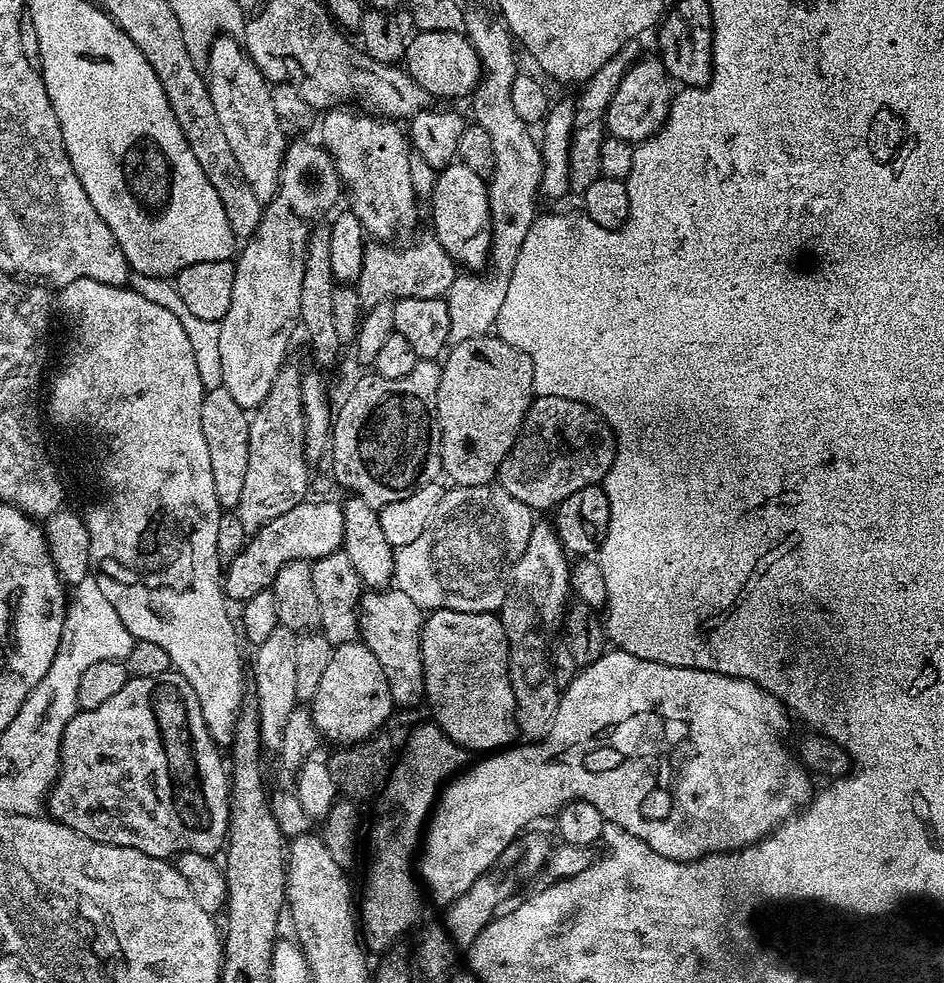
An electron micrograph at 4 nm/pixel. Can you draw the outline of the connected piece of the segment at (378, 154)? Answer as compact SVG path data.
M333 106L323 113L324 121L320 124L321 138L319 139L336 162L346 200L348 196L349 202L347 203L352 212L361 220L365 233L380 242L391 241L395 232L402 231L407 224L412 224L416 220L418 197L410 184L411 162L414 159L410 141L405 129L399 123L369 114L364 110L351 112L350 109L344 107L348 106Z

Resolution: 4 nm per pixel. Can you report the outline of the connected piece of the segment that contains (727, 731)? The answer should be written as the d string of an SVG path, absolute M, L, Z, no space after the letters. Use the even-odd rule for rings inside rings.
M606 650L601 654L593 664L583 665L577 671L576 677L561 691L560 701L558 702L558 710L554 714L554 722L550 726L550 730L544 735L544 739L539 742L528 742L523 746L525 748L516 748L517 746L509 746L499 754L484 754L479 758L473 758L465 749L456 744L443 730L440 729L435 723L427 722L428 724L420 724L408 736L408 741L404 744L404 753L400 756L400 761L395 761L394 767L391 769L390 775L386 780L386 789L388 788L388 804L392 809L388 812L388 817L385 818L384 824L388 829L385 830L384 836L380 836L376 840L376 845L372 848L372 861L368 864L368 873L364 876L364 901L359 901L358 904L358 920L362 925L364 923L364 930L362 926L362 936L365 941L369 940L372 944L392 944L399 938L403 932L408 932L420 920L420 911L424 908L424 892L420 889L420 880L416 877L416 864L420 867L420 876L424 879L424 884L428 888L433 888L436 891L436 896L445 902L453 902L459 899L460 896L466 894L472 887L474 882L480 876L491 873L493 871L496 859L511 846L512 843L517 843L518 837L523 833L527 824L532 819L542 819L544 817L551 817L553 814L560 811L561 808L571 805L577 800L585 800L590 802L590 806L598 806L598 810L604 815L605 821L609 824L617 824L622 826L622 830L626 830L630 834L634 834L638 838L642 838L642 842L646 842L646 846L650 846L654 850L658 850L658 854L662 854L671 860L701 860L703 856L712 856L715 852L739 852L741 848L750 848L752 845L758 843L760 840L765 840L771 832L775 832L781 824L787 823L798 812L808 807L813 795L814 787L812 788L813 777L794 759L793 753L787 752L782 745L776 744L776 732L780 732L784 728L784 715L785 709L782 707L779 700L775 696L771 696L763 688L759 688L752 680L739 680L737 676L727 676L726 674L718 674L717 672L707 672L701 668L679 668L678 666L666 666L662 662L650 662L646 658L638 658L629 652L622 652L619 650Z

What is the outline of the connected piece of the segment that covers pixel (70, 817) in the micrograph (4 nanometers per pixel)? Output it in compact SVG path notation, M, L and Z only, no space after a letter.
M169 670L154 678L132 676L110 698L102 702L102 706L94 706L94 710L80 710L70 718L66 730L60 739L60 767L55 784L46 797L46 812L51 819L73 828L78 834L88 836L103 844L113 844L123 848L133 848L147 856L175 858L181 852L193 852L203 856L215 857L225 847L228 835L228 817L230 815L230 776L226 766L220 762L221 752L208 736L206 726L202 722L202 710L198 706L198 698L194 690L190 690L190 682L182 678L180 673Z

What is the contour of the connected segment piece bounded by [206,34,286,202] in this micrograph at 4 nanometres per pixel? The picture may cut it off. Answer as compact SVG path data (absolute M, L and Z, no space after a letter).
M217 35L207 50L206 59L210 102L214 102L214 110L230 142L230 150L234 150L234 158L238 158L238 166L242 166L242 174L246 182L250 182L250 190L254 190L261 202L272 200L278 188L286 137L282 126L278 126L274 106L270 103L269 81L264 79L251 56L244 51L243 43L235 36Z

